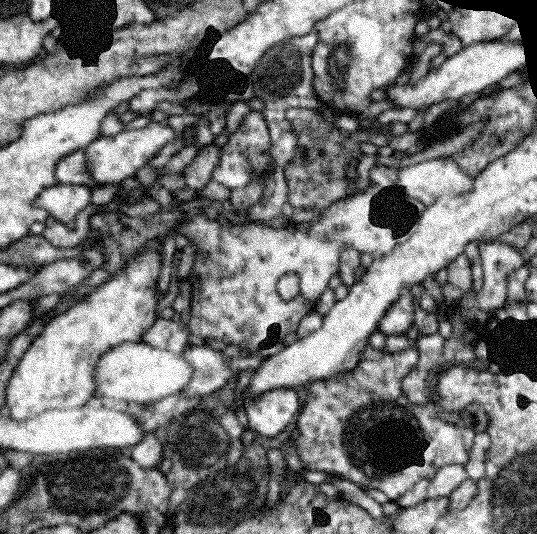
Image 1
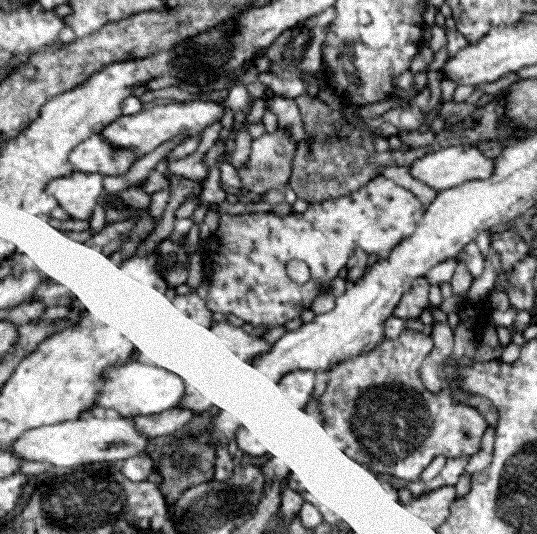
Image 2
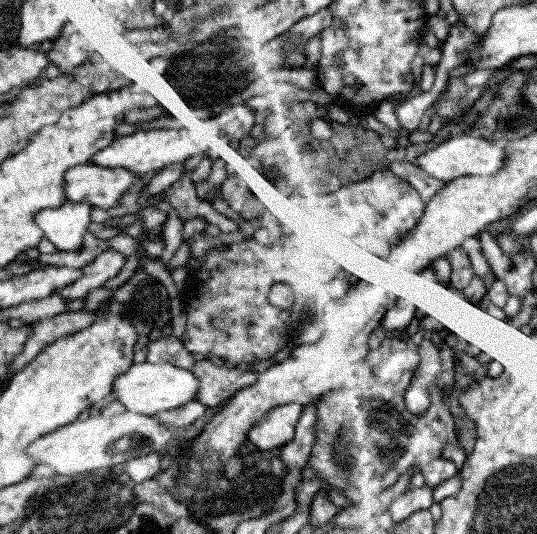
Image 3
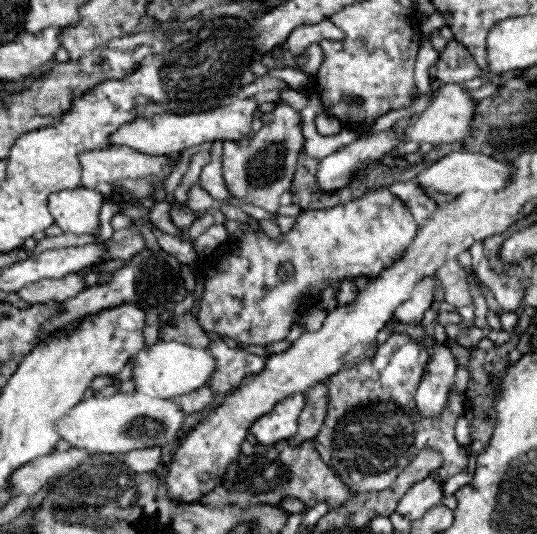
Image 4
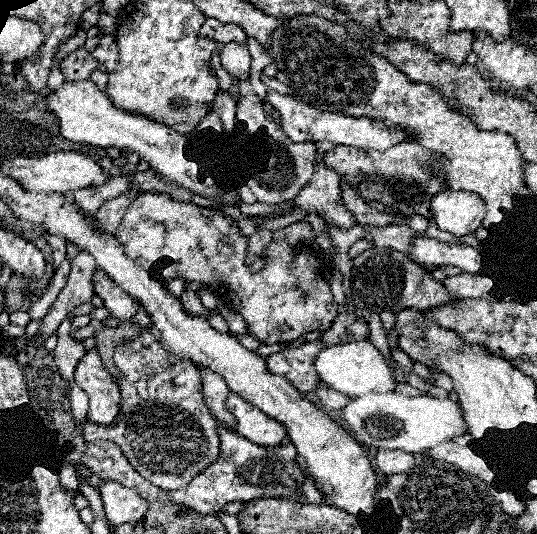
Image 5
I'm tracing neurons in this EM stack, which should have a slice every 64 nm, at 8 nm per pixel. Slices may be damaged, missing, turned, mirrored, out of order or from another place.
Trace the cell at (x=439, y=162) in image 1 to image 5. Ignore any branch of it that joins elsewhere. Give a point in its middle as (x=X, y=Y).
(x=68, y=171)

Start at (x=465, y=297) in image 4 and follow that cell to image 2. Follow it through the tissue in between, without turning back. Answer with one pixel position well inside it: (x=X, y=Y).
(x=460, y=282)

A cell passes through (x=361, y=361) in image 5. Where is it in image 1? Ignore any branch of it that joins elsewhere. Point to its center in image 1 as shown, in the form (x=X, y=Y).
(x=134, y=372)

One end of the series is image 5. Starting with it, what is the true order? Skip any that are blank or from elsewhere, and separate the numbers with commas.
5, 4, 3, 2, 1

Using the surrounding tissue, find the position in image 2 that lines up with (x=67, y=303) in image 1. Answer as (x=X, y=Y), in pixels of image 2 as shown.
(x=52, y=323)

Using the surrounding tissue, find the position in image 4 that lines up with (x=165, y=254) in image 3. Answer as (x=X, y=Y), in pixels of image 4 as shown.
(x=172, y=237)

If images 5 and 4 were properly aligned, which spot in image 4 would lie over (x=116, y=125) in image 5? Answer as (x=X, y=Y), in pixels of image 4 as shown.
(x=420, y=125)

